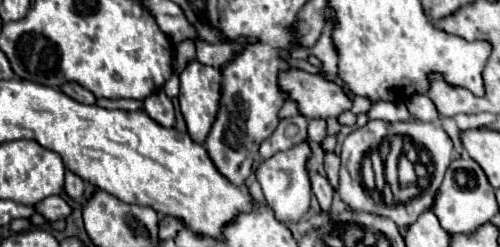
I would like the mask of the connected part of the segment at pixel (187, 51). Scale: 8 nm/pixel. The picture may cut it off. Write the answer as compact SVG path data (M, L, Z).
M185 40L175 48L175 72L179 74L191 60L197 60L195 56L195 42Z

